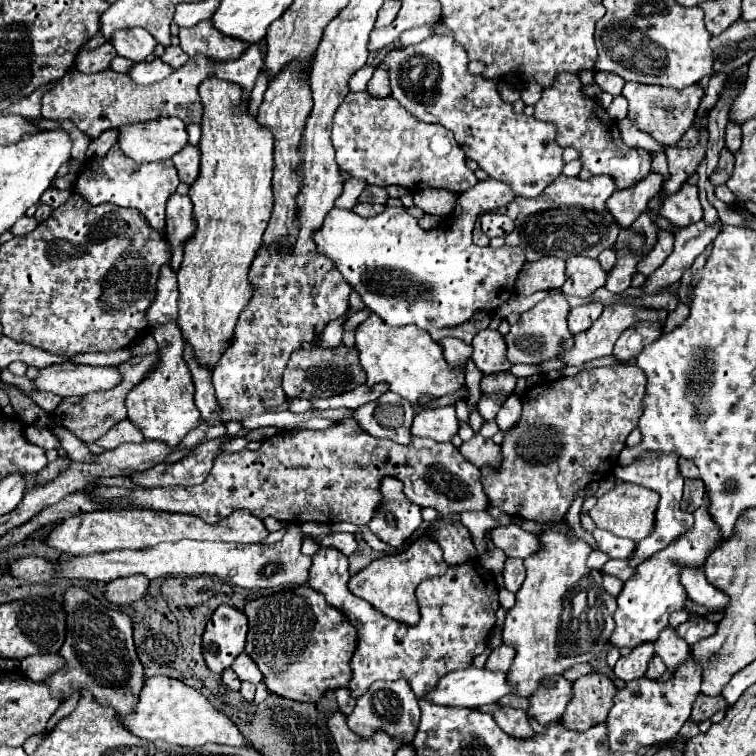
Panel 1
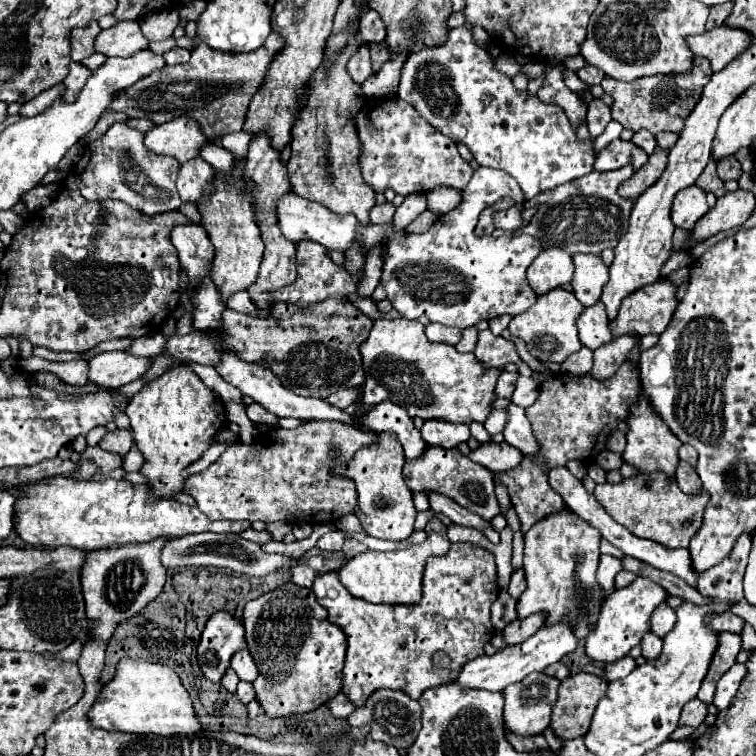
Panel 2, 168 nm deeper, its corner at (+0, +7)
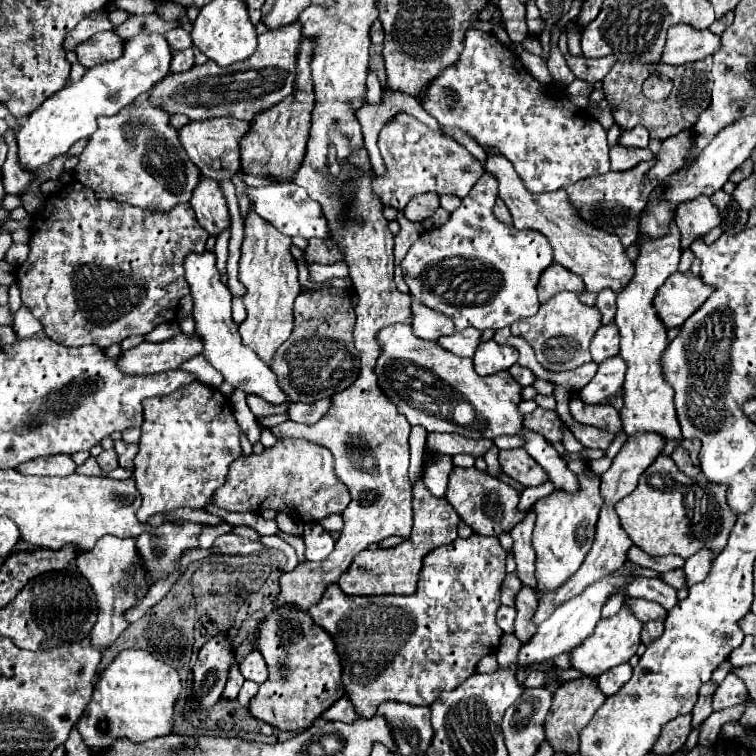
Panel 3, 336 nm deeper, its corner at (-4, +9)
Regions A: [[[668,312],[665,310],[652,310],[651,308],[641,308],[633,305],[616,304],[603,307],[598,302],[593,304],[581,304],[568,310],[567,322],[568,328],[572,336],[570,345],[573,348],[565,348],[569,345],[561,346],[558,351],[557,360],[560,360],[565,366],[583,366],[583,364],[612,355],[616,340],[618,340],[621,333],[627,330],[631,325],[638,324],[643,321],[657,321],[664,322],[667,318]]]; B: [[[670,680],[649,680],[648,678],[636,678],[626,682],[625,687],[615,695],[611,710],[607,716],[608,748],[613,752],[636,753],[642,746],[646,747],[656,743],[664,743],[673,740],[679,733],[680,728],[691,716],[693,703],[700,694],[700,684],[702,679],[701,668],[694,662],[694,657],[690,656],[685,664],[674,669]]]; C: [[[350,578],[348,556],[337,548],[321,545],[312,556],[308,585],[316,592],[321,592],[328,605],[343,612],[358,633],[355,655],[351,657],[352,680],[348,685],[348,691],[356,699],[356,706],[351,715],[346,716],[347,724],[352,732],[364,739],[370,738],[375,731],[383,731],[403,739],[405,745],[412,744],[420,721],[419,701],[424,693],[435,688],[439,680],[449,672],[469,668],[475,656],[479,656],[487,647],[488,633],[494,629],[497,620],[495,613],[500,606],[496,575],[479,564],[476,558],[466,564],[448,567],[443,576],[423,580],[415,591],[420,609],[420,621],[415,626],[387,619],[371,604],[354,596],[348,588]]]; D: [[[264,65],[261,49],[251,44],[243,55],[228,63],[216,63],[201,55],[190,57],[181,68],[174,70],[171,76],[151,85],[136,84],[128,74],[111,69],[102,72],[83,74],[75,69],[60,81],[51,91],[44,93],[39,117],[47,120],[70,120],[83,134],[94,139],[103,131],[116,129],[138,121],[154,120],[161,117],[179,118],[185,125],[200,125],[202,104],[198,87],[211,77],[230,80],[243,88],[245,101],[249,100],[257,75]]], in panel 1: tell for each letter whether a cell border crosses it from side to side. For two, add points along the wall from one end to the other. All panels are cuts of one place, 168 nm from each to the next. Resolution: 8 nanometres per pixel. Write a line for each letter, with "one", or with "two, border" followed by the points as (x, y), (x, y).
A: two, border (604, 307), (590, 326), (574, 335)
B: one
C: two, border (356, 699), (377, 679), (399, 678), (403, 678), (409, 684), (419, 699)
D: one

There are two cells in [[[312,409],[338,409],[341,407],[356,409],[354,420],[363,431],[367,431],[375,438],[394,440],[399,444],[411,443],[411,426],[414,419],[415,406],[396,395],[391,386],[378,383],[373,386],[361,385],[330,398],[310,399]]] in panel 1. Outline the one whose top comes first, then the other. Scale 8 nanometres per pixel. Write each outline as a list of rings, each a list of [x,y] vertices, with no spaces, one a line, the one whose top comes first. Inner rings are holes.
[[[378,383],[373,386],[361,385],[330,398],[310,399],[312,409],[338,409],[341,407],[358,409],[367,402],[378,400],[391,386]]]
[[[390,390],[378,400],[367,402],[356,409],[354,420],[363,431],[375,438],[406,445],[411,443],[414,408],[408,400]]]

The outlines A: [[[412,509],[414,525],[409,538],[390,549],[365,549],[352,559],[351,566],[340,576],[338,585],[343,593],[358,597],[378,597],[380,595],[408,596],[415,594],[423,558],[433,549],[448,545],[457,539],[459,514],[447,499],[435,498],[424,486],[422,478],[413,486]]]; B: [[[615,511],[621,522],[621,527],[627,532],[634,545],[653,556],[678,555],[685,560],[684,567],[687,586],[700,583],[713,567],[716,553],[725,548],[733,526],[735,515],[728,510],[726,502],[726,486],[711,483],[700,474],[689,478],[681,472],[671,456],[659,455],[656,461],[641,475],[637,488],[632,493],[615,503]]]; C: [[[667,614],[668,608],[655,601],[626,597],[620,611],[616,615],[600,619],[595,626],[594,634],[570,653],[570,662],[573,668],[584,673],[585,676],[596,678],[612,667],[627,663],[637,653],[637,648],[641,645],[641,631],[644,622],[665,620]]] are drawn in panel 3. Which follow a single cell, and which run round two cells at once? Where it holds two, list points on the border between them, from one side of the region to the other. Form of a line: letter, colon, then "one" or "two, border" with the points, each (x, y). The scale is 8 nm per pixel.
A: one
B: two, border (715, 553), (710, 548), (703, 547), (686, 560)
C: two, border (624, 604), (627, 603), (633, 613), (643, 622)

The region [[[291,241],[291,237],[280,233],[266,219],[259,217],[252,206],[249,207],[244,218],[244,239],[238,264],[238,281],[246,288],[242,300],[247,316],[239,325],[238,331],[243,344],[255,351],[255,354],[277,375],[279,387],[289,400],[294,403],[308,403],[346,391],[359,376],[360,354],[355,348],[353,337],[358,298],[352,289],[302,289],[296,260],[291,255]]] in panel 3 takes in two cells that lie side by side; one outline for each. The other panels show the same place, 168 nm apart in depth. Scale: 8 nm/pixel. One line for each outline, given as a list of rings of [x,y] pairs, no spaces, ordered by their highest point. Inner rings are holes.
[[[252,206],[249,207],[244,218],[244,239],[238,264],[238,281],[246,288],[242,300],[247,316],[238,331],[243,344],[268,365],[276,349],[291,336],[293,306],[302,291],[296,260],[291,255],[291,241],[291,237],[280,233],[266,219],[259,217]]]
[[[324,287],[302,289],[293,306],[293,329],[273,354],[270,368],[277,375],[279,387],[291,402],[308,403],[342,393],[360,372],[360,354],[355,348],[355,290]]]

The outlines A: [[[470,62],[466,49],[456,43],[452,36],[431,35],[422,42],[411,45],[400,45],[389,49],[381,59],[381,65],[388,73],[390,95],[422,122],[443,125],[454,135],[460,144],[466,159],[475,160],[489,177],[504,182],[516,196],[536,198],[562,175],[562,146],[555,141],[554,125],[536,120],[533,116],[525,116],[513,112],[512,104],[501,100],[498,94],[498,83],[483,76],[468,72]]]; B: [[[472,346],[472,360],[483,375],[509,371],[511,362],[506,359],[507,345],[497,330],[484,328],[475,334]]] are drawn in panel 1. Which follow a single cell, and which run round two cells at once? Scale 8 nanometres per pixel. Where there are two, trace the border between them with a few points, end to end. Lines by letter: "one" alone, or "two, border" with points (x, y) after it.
A: one
B: one

